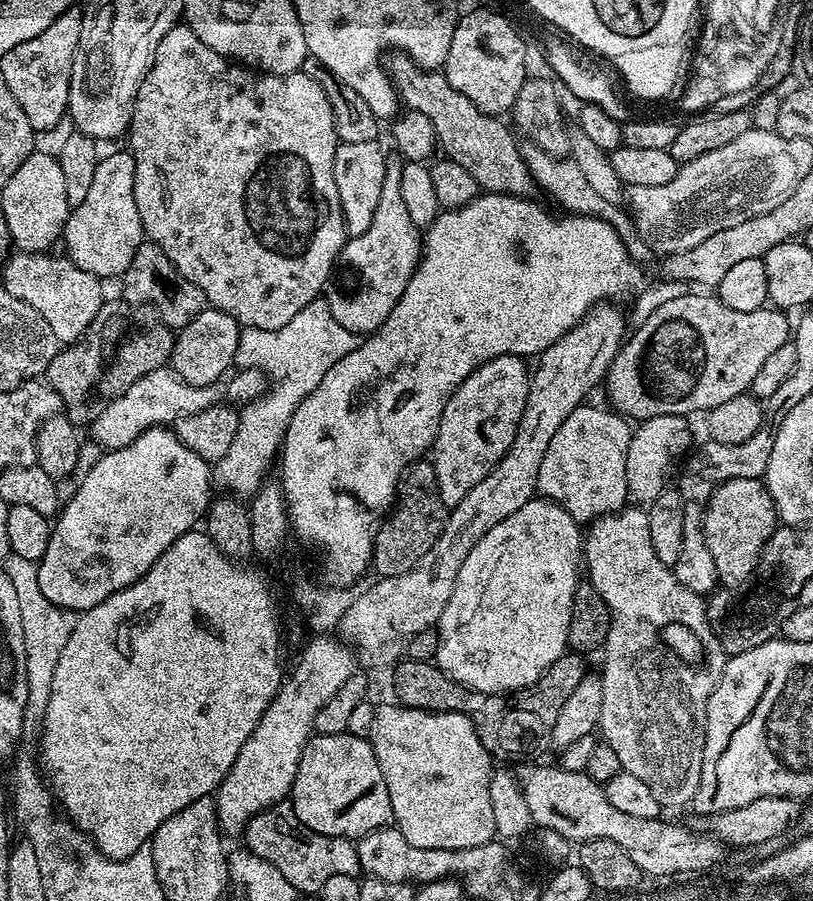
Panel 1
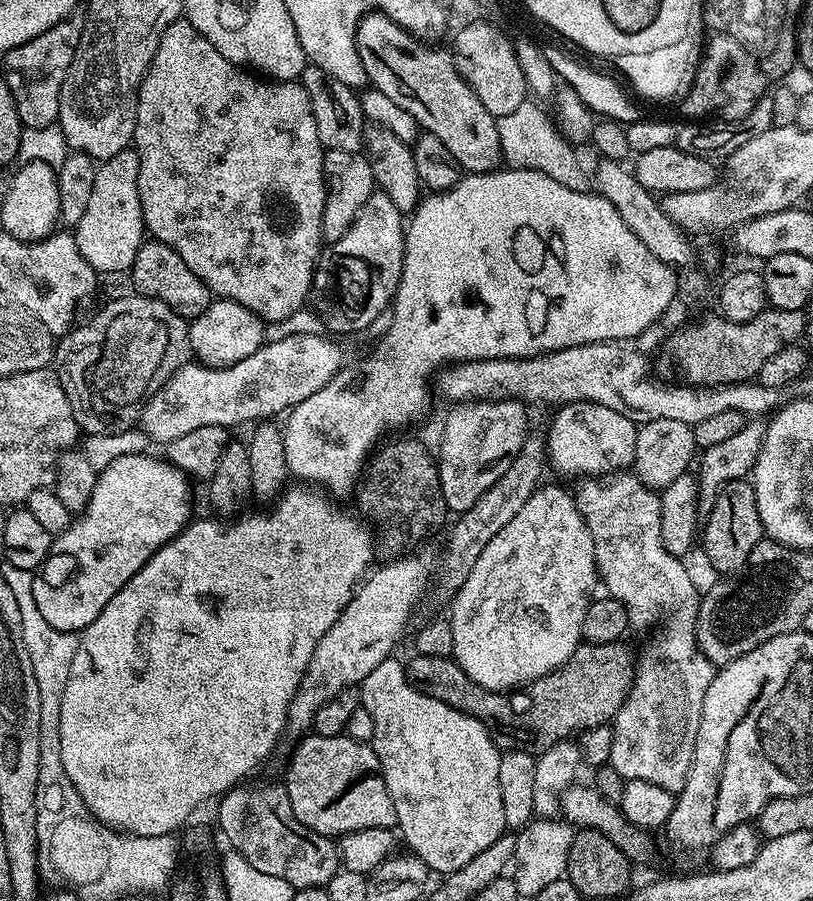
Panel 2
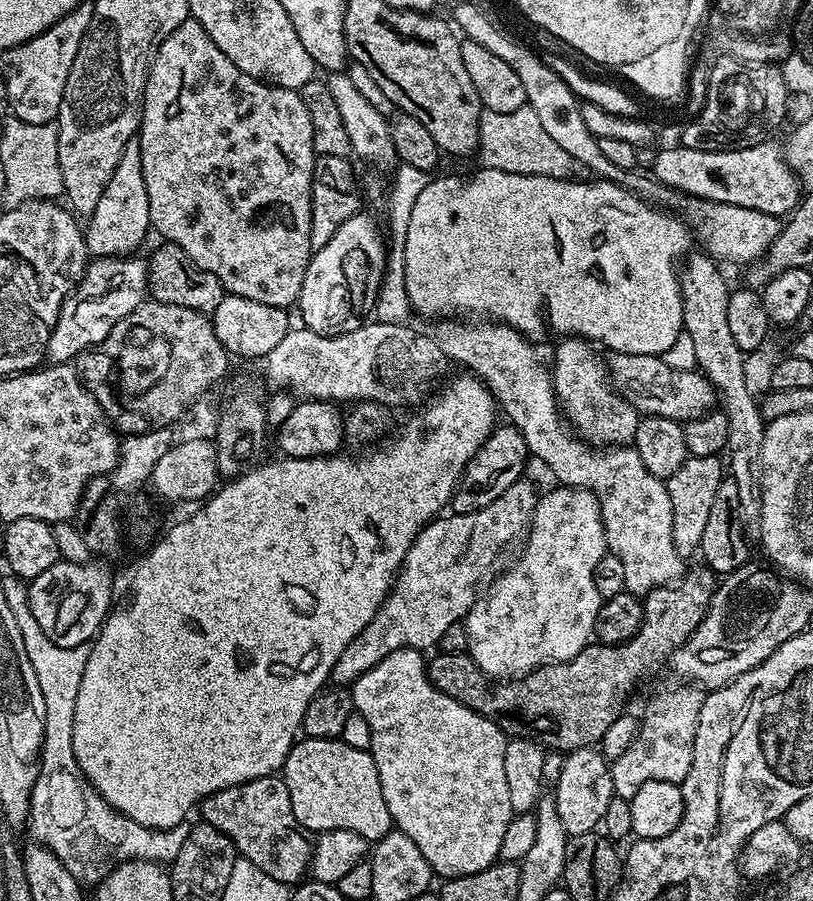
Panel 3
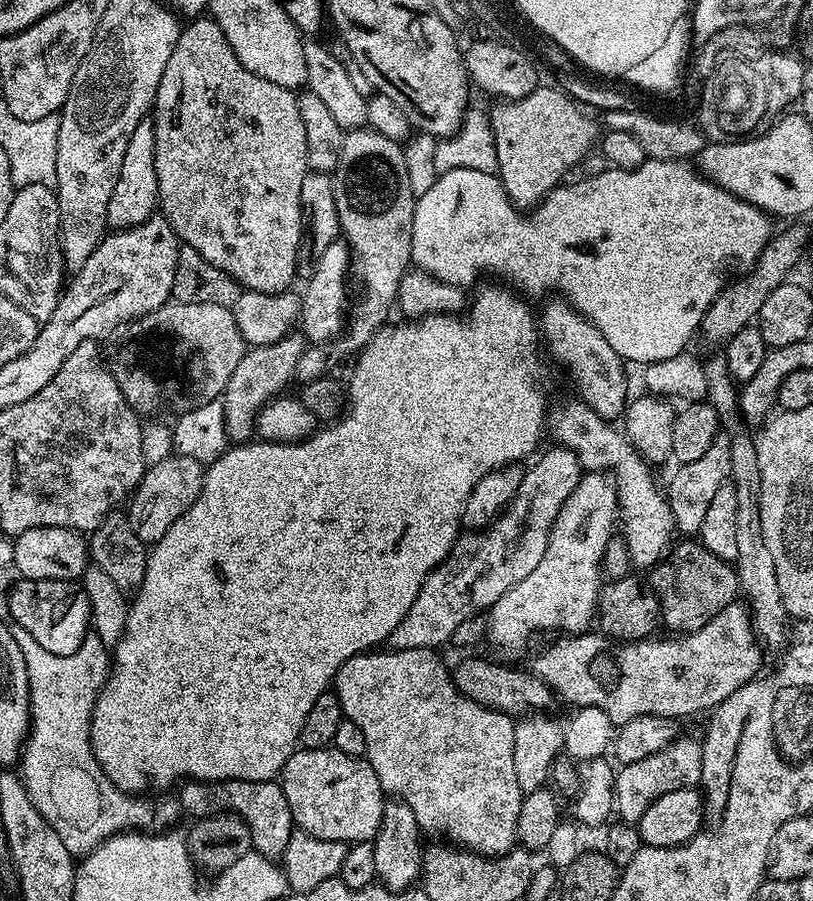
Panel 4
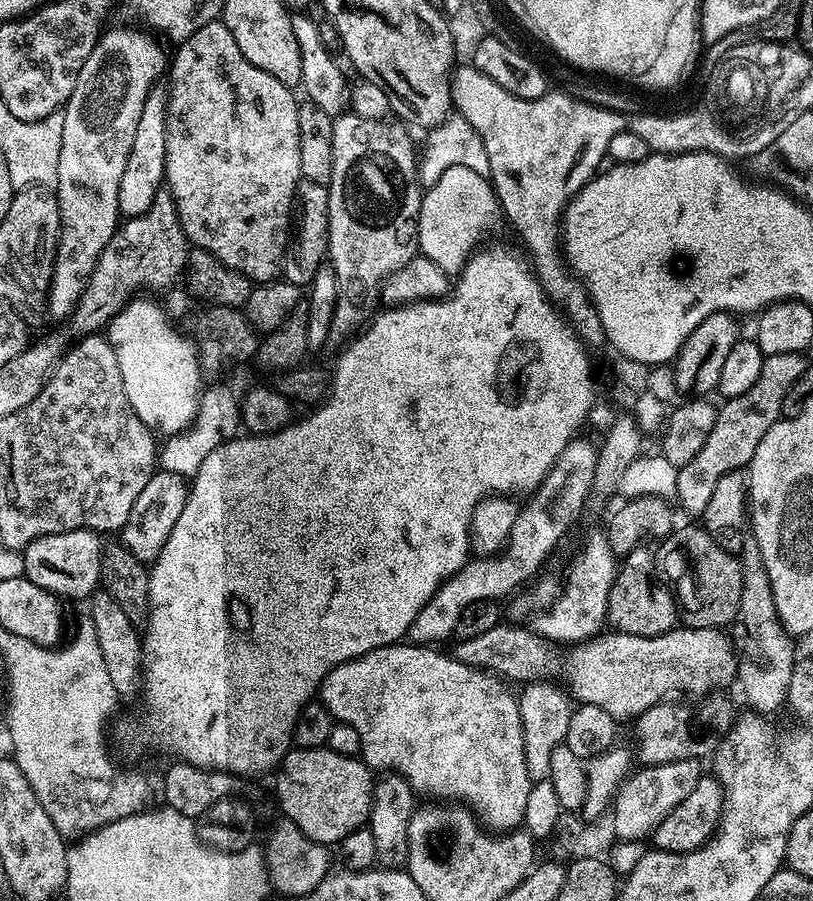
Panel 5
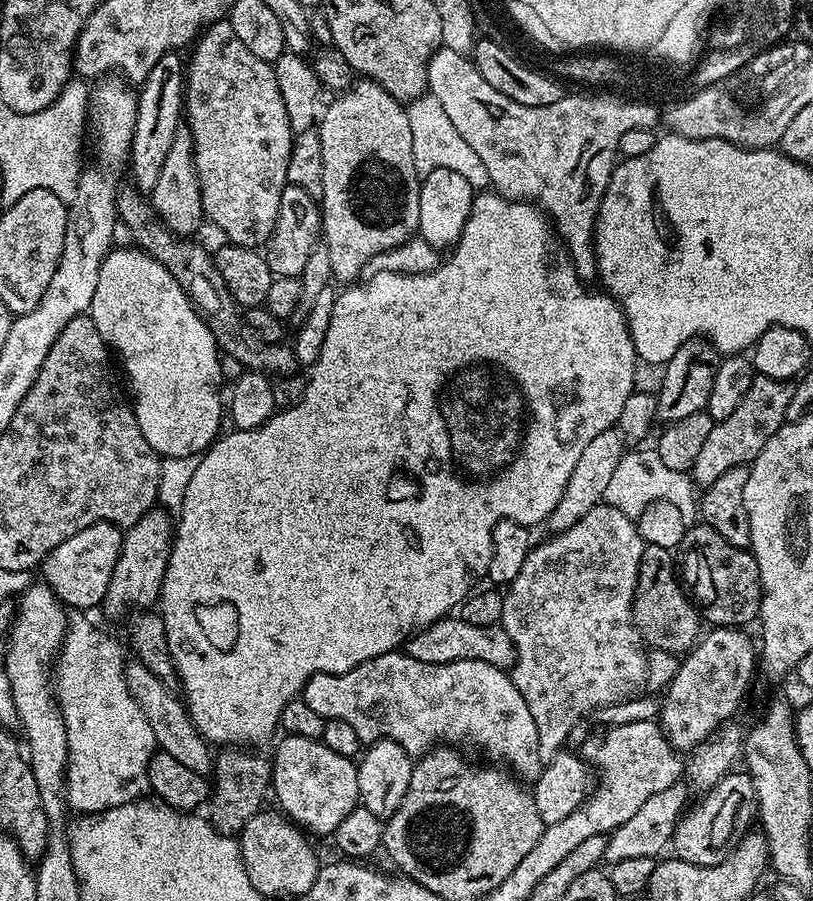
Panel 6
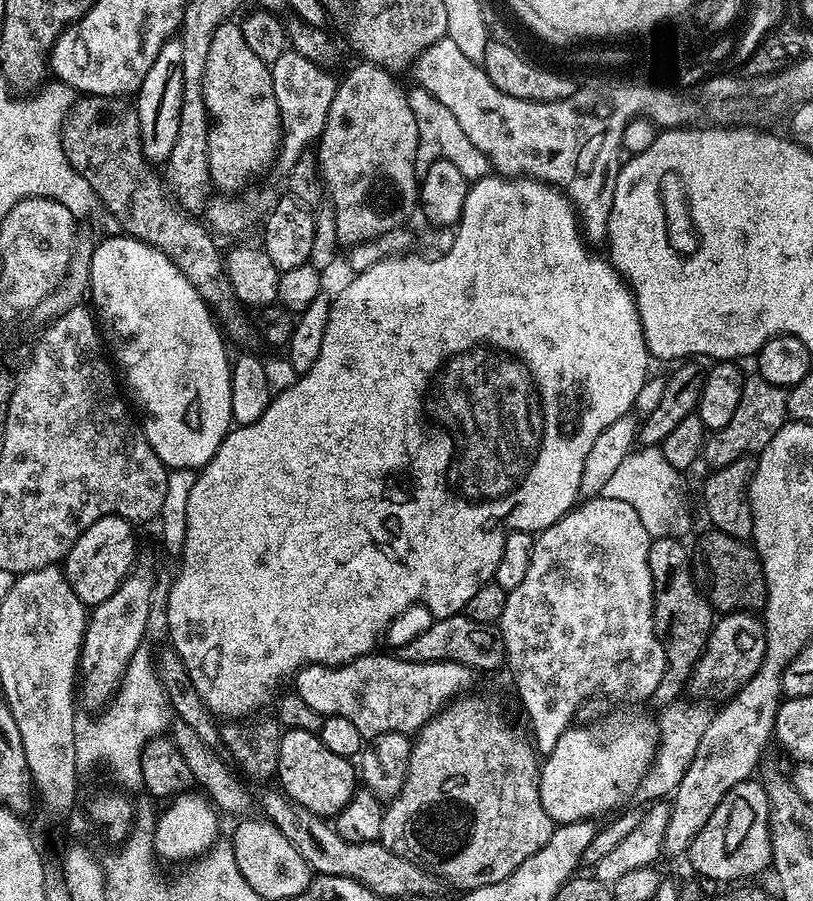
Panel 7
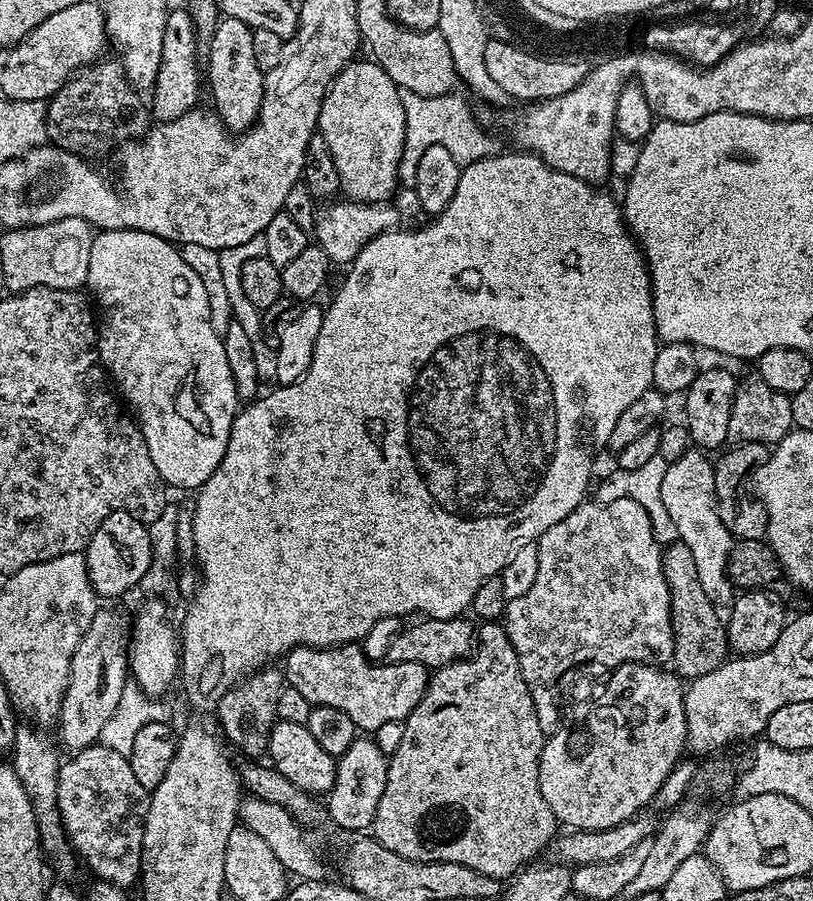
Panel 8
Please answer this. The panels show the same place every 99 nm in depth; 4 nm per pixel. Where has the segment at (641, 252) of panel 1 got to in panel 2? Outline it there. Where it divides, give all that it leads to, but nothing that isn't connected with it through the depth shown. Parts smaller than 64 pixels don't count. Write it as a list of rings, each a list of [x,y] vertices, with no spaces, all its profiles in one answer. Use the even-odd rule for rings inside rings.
[[[525,102],[514,110],[514,114],[506,114],[496,121],[500,154],[503,163],[509,168],[528,168],[531,172],[545,172],[554,182],[562,182],[570,190],[587,192],[593,187],[594,180],[584,169],[582,161],[576,157],[565,133],[554,123],[553,117],[543,112],[533,102]]]

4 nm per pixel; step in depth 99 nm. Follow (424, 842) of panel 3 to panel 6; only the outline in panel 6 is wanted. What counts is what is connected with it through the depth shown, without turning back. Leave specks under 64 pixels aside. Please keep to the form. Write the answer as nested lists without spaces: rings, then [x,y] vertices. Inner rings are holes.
[[[397,650],[382,654],[370,662],[362,662],[358,666],[354,666],[354,670],[346,670],[342,674],[314,674],[314,678],[310,678],[306,682],[302,699],[306,702],[306,706],[311,706],[316,713],[322,714],[325,720],[350,722],[350,727],[357,732],[361,745],[364,746],[370,745],[376,740],[393,740],[401,744],[408,751],[409,756],[419,758],[425,752],[431,752],[439,744],[444,746],[461,746],[460,744],[465,744],[468,748],[477,748],[478,751],[485,752],[492,759],[489,761],[499,762],[505,769],[511,770],[524,782],[535,782],[545,766],[545,761],[541,760],[538,754],[538,726],[534,726],[534,718],[530,714],[530,706],[526,706],[526,698],[522,698],[518,686],[514,686],[511,675],[503,668],[490,666],[490,662],[455,660],[445,664],[431,664],[430,662],[418,662],[418,658],[410,658],[407,651]]]

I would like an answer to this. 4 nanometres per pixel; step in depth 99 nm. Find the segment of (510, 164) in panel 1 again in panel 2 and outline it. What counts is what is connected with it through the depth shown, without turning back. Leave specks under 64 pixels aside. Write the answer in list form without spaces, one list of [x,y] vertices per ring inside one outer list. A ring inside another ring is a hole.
[[[375,11],[361,16],[360,25],[356,27],[356,49],[362,58],[368,84],[386,94],[395,105],[412,114],[423,131],[432,132],[442,138],[442,143],[446,145],[453,161],[465,173],[497,171],[502,164],[497,117],[492,116],[490,110],[482,106],[482,102],[478,102],[478,94],[474,94],[474,90],[470,90],[470,86],[460,77],[453,53],[449,49],[447,52],[444,48],[431,48],[428,44],[431,43],[417,38],[401,24],[395,24],[383,12]]]

